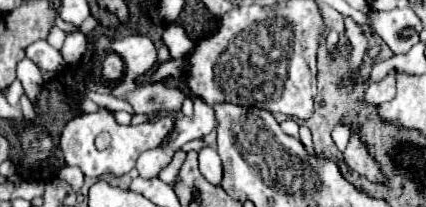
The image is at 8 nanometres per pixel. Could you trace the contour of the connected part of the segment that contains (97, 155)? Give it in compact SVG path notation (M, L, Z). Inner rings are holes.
M102 108L100 112L96 114L82 114L74 120L70 120L60 136L60 148L64 152L64 158L66 158L66 164L68 166L78 166L86 176L90 178L100 178L102 174L114 174L114 176L124 176L128 174L134 166L136 166L136 158L150 150L150 148L156 148L160 146L160 142L166 138L166 134L172 130L172 118L164 118L164 120L158 120L154 124L146 122L144 124L138 124L138 126L120 126L116 124L114 120L114 114L106 108ZM100 132L108 132L110 134L110 148L100 152L96 146L94 146L94 140Z

